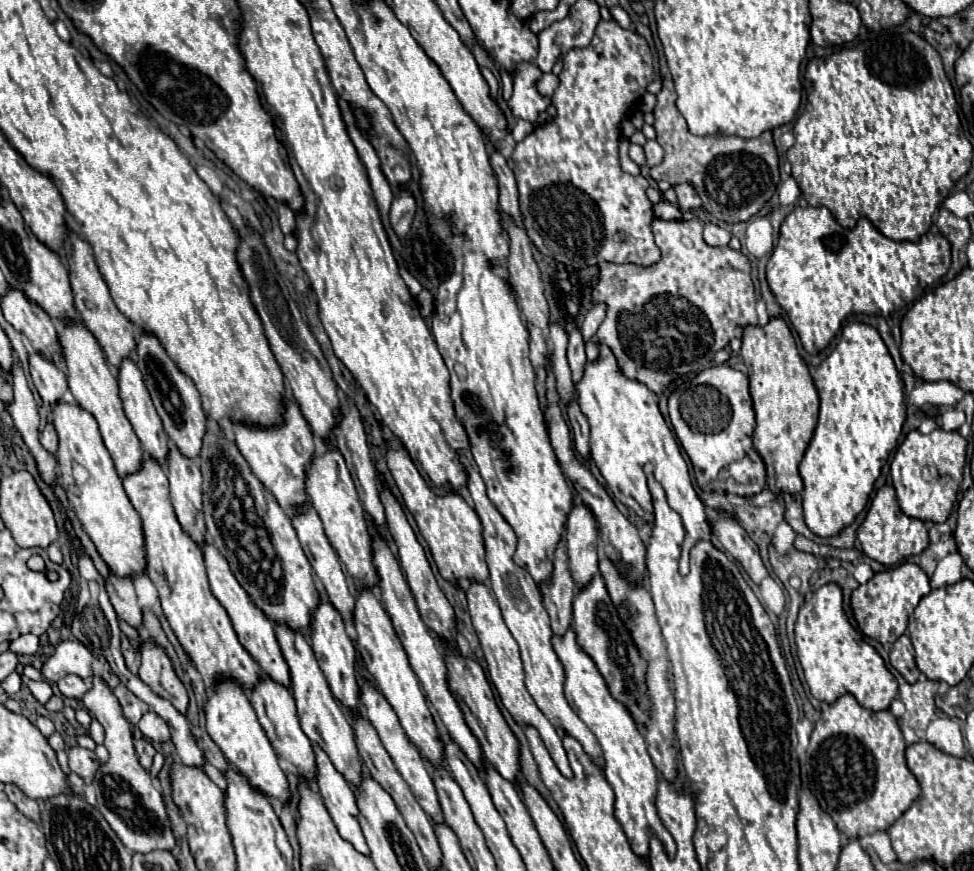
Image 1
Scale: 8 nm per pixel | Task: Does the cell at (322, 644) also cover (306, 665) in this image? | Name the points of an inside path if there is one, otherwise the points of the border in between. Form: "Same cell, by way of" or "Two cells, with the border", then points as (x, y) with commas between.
Two cells, with the border (306, 634), (317, 662), (327, 679), (332, 695), (347, 711)

